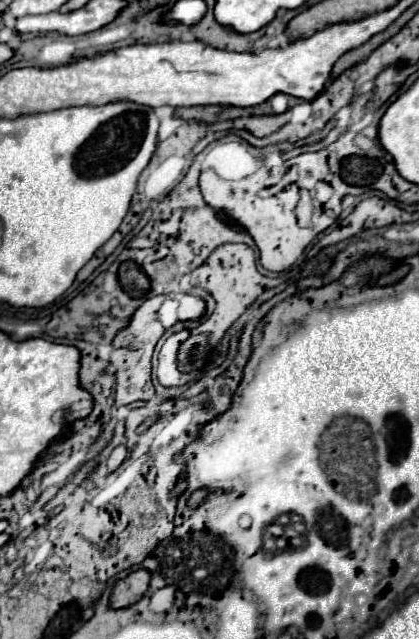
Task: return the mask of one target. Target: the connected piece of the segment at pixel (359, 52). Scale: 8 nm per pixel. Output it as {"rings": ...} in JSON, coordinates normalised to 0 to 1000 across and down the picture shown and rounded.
{"rings":[[[933,39],[933,42],[924,42],[919,49],[909,49],[909,52],[890,55],[890,61],[881,61],[876,67],[866,67],[866,70],[857,70],[857,74],[847,74],[847,77],[828,80],[823,86],[814,86],[814,92],[800,99],[800,108],[795,108],[795,117],[790,117],[790,121],[800,124],[800,121],[804,121],[804,117],[814,117],[823,108],[833,108],[833,105],[842,105],[842,102],[862,99],[866,92],[876,92],[876,89],[885,86],[885,80],[895,80],[909,67],[919,67],[928,58],[938,58],[952,45],[957,45],[957,42]]]}

